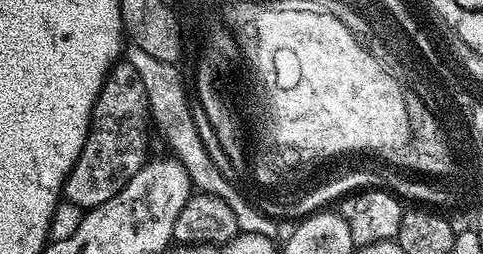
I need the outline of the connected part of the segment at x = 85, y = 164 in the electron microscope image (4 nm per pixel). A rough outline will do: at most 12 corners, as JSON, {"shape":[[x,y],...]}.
{"shape":[[114,64],[64,195],[104,205],[148,162],[149,97]]}

